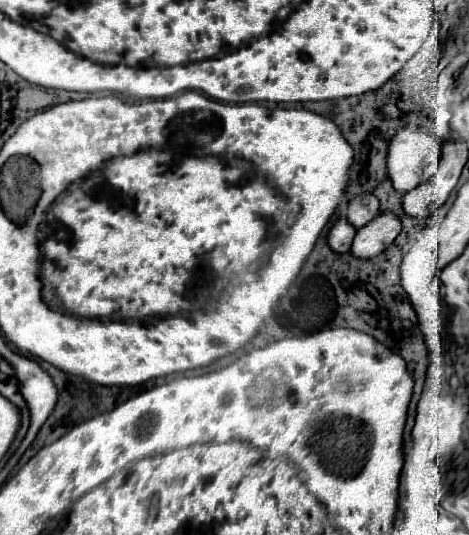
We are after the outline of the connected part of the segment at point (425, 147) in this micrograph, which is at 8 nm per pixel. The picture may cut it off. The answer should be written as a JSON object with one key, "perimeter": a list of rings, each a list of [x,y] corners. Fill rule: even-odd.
{"perimeter":[[[413,124],[401,126],[389,142],[387,172],[393,182],[393,188],[399,192],[409,192],[411,188],[429,180],[435,174],[437,162],[439,162],[439,142],[431,134],[429,128],[421,128],[421,126],[413,126]]]}

